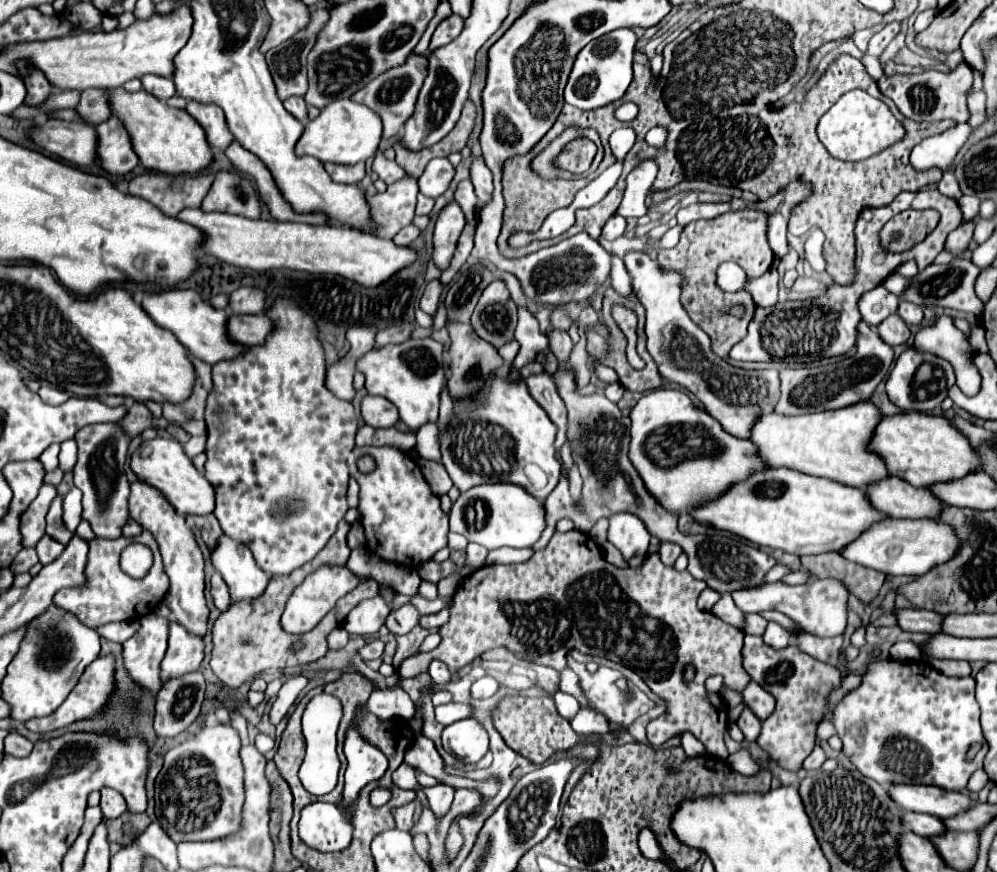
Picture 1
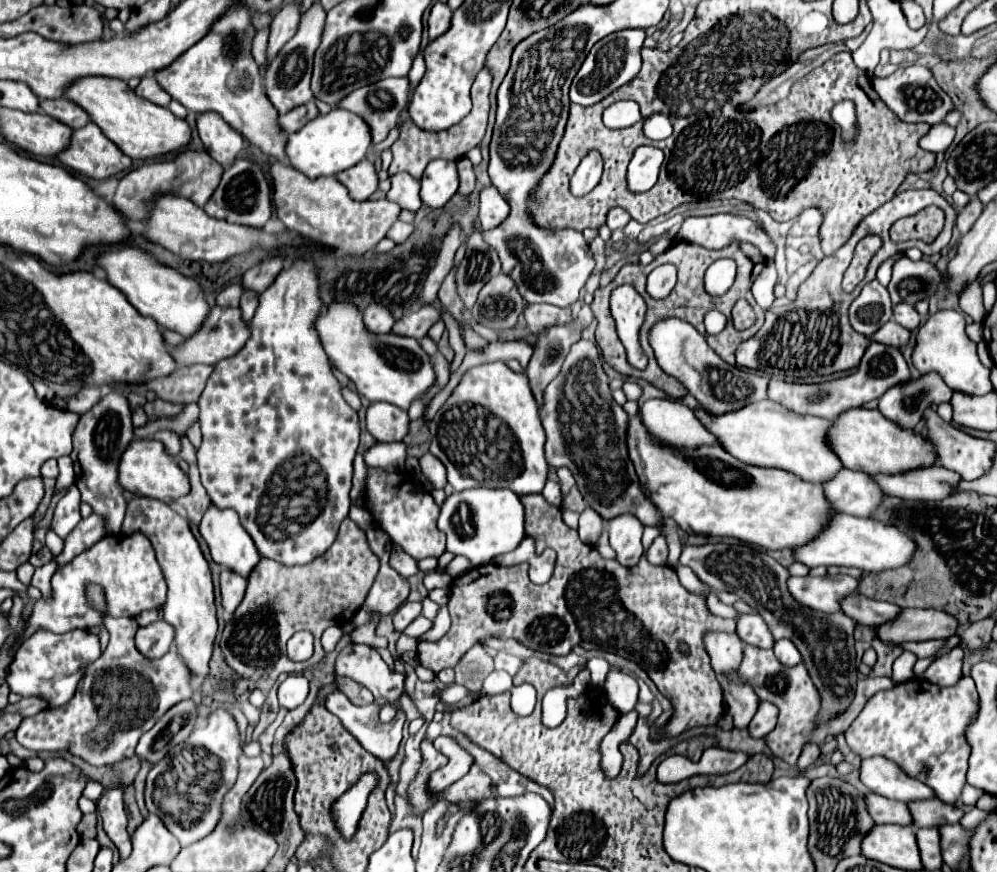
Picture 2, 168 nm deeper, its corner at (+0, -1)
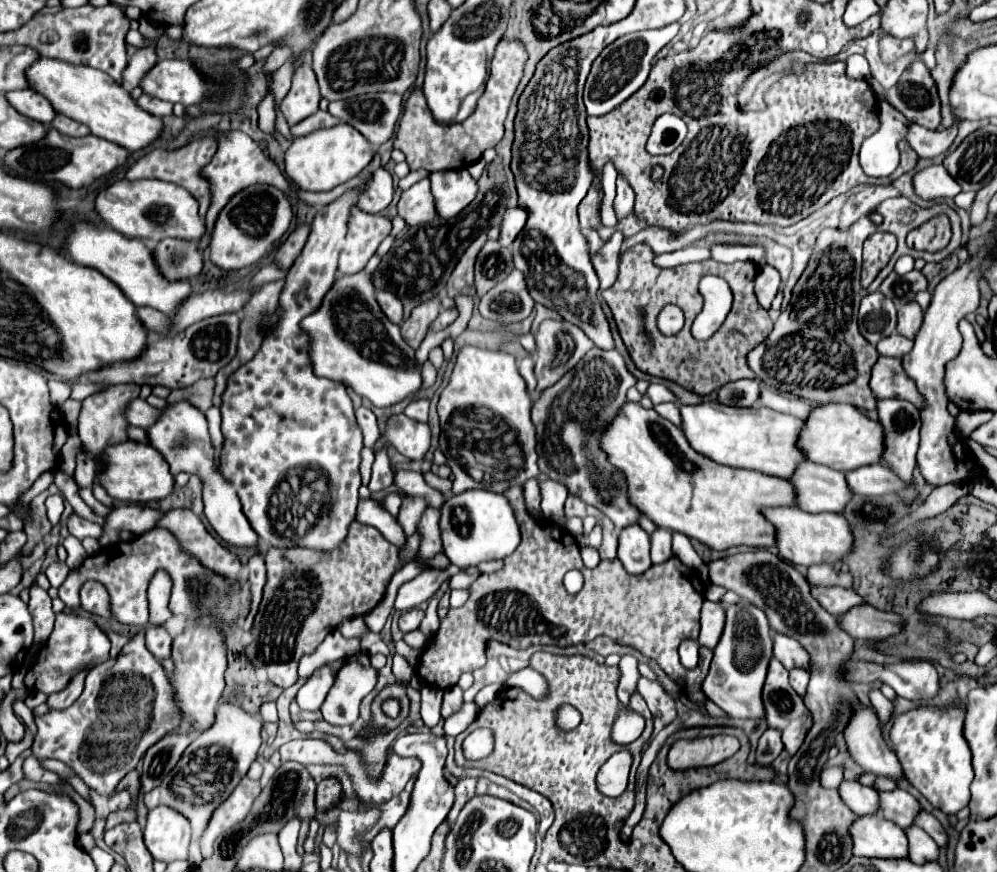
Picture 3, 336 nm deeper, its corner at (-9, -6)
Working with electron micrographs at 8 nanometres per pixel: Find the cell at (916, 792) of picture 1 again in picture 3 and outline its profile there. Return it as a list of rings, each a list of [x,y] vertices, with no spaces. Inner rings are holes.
[[[852,704],[852,720],[844,728],[844,740],[850,756],[868,772],[898,780],[902,766],[888,748],[880,732],[880,720],[872,706]]]

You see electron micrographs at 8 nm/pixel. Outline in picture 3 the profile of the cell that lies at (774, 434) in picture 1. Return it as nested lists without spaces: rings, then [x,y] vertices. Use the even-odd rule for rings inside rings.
[[[702,402],[696,406],[680,406],[682,430],[688,438],[690,446],[702,456],[710,456],[710,460],[732,466],[756,470],[768,476],[788,478],[792,476],[796,464],[804,460],[798,444],[798,434],[802,430],[802,420],[790,414],[774,412],[766,406],[724,406],[720,402]]]

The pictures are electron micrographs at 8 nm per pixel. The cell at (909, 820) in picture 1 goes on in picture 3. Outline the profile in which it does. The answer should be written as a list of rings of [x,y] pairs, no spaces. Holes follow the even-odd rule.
[[[844,780],[838,786],[838,792],[840,792],[840,798],[844,800],[844,804],[848,808],[852,808],[854,814],[864,816],[864,814],[878,812],[878,794],[876,794],[876,790],[872,790],[868,786],[862,786],[856,780]]]

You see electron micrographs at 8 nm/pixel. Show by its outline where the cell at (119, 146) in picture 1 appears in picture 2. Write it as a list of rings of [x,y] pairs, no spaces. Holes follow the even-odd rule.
[[[95,123],[75,131],[69,149],[65,149],[57,159],[67,169],[93,179],[115,177],[133,165],[133,161],[113,141],[109,141]]]

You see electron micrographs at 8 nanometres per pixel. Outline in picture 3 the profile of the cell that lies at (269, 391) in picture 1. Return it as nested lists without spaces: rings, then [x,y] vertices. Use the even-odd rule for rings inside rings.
[[[368,180],[318,210],[306,246],[288,270],[278,306],[280,320],[274,332],[262,342],[258,354],[230,376],[228,388],[222,394],[220,410],[226,442],[220,454],[220,470],[234,484],[250,526],[270,546],[304,546],[328,552],[346,538],[348,526],[356,516],[358,488],[362,484],[358,472],[360,450],[364,446],[362,432],[344,384],[336,384],[334,380],[320,378],[312,372],[308,336],[300,330],[300,320],[320,306],[324,294],[334,284],[338,256],[348,234],[348,216],[360,198],[360,192],[366,190],[366,184]]]

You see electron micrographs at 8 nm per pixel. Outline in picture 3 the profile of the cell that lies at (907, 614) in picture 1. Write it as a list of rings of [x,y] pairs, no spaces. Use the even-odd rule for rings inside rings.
[[[810,586],[810,592],[812,592],[812,596],[816,596],[816,600],[820,600],[820,604],[824,604],[824,608],[828,608],[828,612],[832,612],[832,616],[840,616],[846,610],[850,610],[852,606],[864,604],[864,600],[852,588]]]

